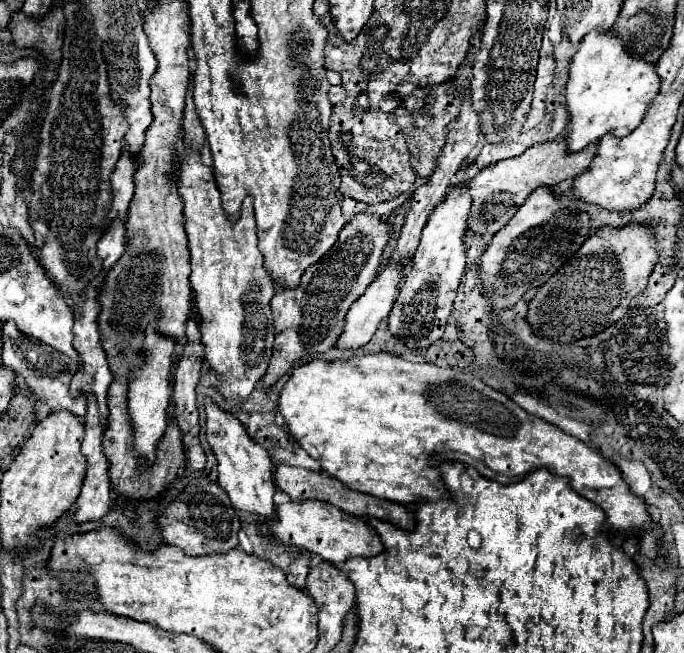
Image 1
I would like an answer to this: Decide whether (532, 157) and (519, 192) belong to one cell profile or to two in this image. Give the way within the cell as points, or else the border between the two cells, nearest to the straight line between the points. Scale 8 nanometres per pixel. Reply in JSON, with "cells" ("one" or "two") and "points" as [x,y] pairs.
{"cells":"one","points":[[528,176]]}

